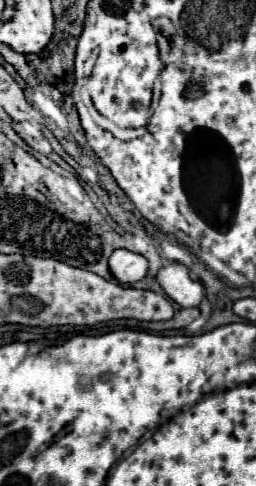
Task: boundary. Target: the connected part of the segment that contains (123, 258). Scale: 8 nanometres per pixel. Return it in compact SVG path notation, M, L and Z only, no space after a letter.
M118 249L110 257L110 271L120 283L136 283L148 273L148 259L126 249Z

